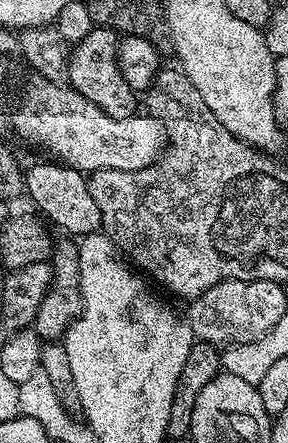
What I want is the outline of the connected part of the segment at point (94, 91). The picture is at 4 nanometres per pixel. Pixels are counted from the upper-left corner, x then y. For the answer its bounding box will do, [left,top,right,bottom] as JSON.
[67,26,138,118]

